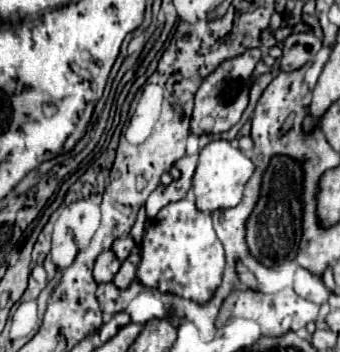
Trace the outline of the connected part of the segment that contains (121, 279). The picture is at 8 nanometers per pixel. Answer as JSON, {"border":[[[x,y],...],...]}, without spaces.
{"border":[[[133,252],[123,264],[121,264],[121,270],[117,272],[117,276],[113,278],[113,284],[119,288],[119,290],[127,290],[129,284],[133,282],[135,274],[137,274],[137,266],[139,266],[139,254]]]}

